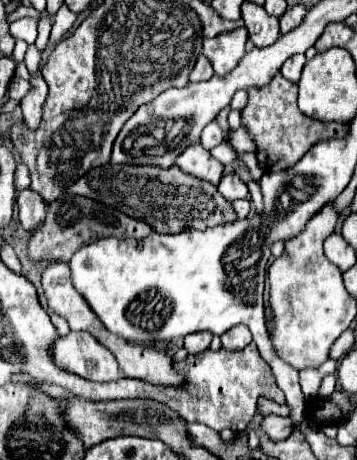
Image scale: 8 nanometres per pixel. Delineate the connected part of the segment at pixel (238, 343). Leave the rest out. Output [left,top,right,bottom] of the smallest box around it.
[220,325,252,349]

